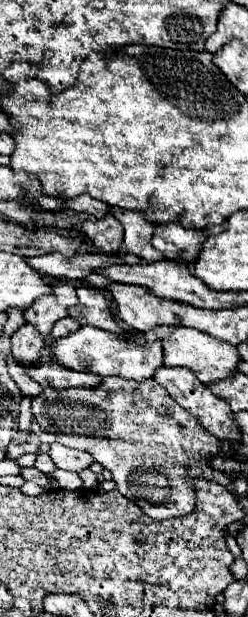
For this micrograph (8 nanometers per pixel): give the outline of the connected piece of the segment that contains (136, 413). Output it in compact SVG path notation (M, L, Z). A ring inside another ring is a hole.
M107 376L105 382L101 384L101 390L63 390L63 392L57 392L57 390L45 388L43 394L35 396L31 402L33 402L31 404L33 416L39 422L43 432L59 434L61 444L65 444L69 448L81 448L81 450L91 452L93 458L113 474L117 490L125 498L135 502L153 520L165 520L165 518L177 518L177 516L191 514L195 510L197 488L193 484L197 480L215 482L221 486L231 484L231 476L225 472L213 470L209 466L189 468L189 466L183 466L183 464L173 460L173 456L193 456L193 452L199 454L199 450L193 450L193 448L187 450L187 442L189 444L201 444L201 456L217 454L221 450L221 442L217 438L209 436L209 432L201 426L201 422L197 422L197 418L193 418L189 412L181 410L181 406L173 404L173 398L169 398L169 394L153 378L135 382L135 380L127 380L127 378L119 378L119 376ZM85 436L107 438L111 442L119 442L121 446L109 446L109 448L85 446L85 442L83 442Z

